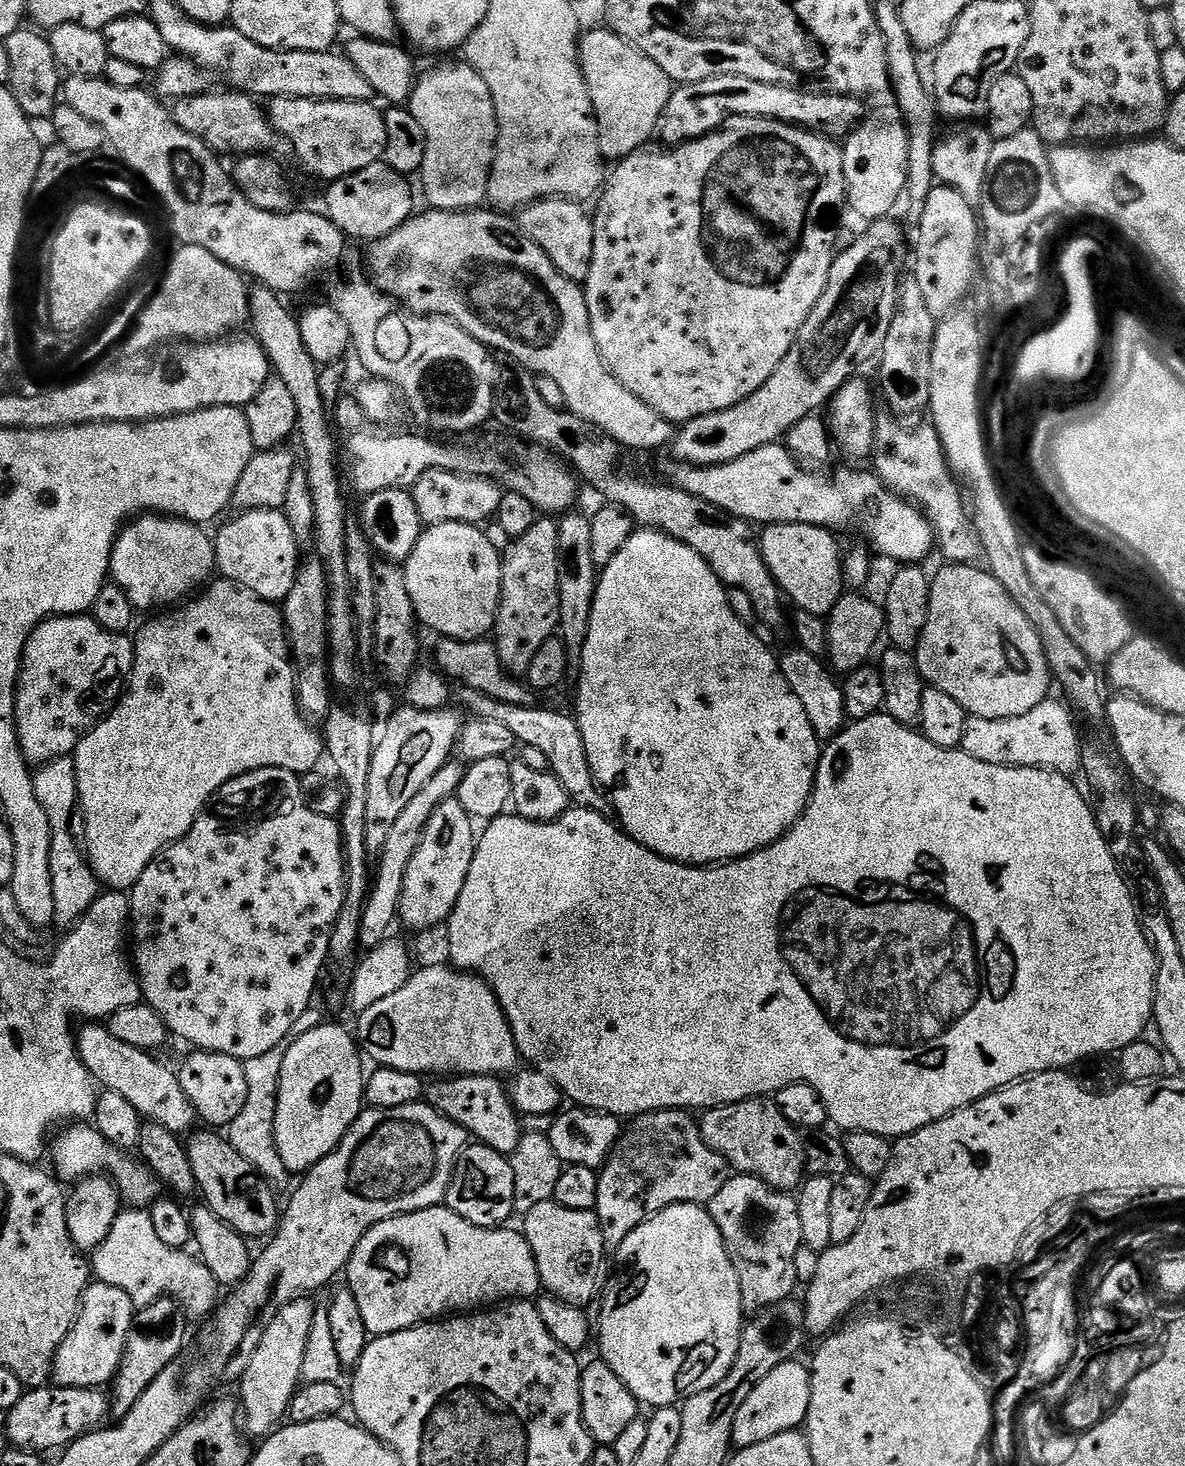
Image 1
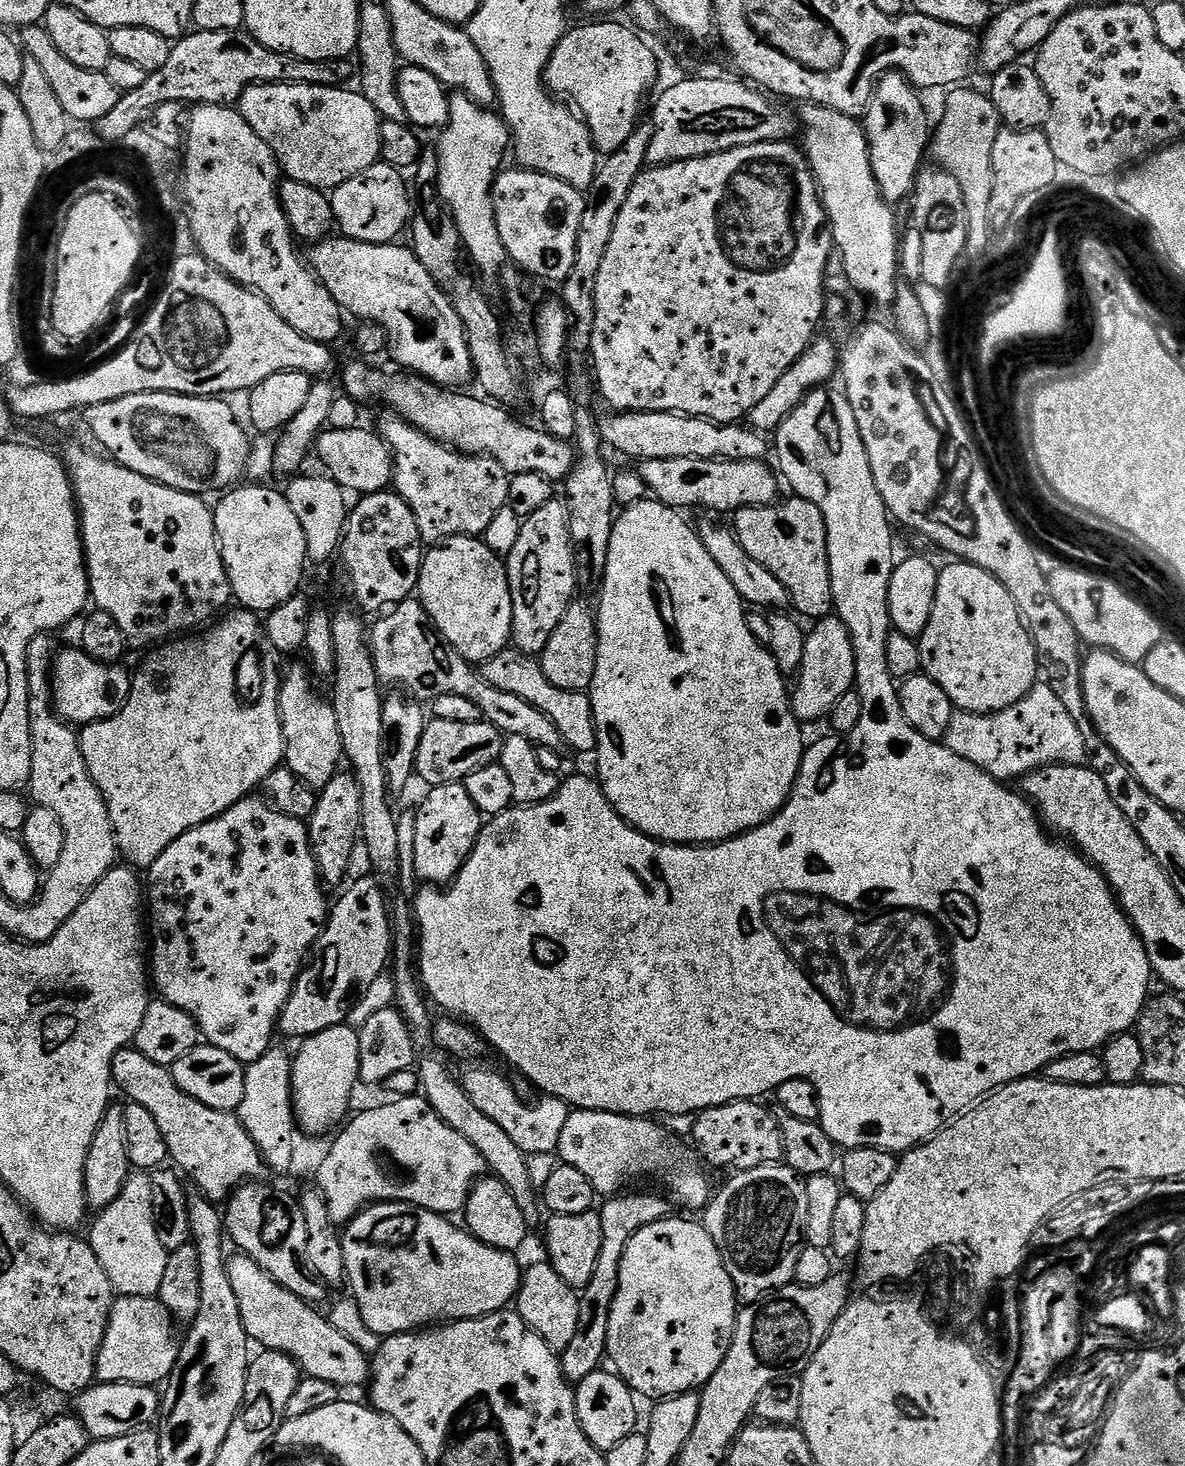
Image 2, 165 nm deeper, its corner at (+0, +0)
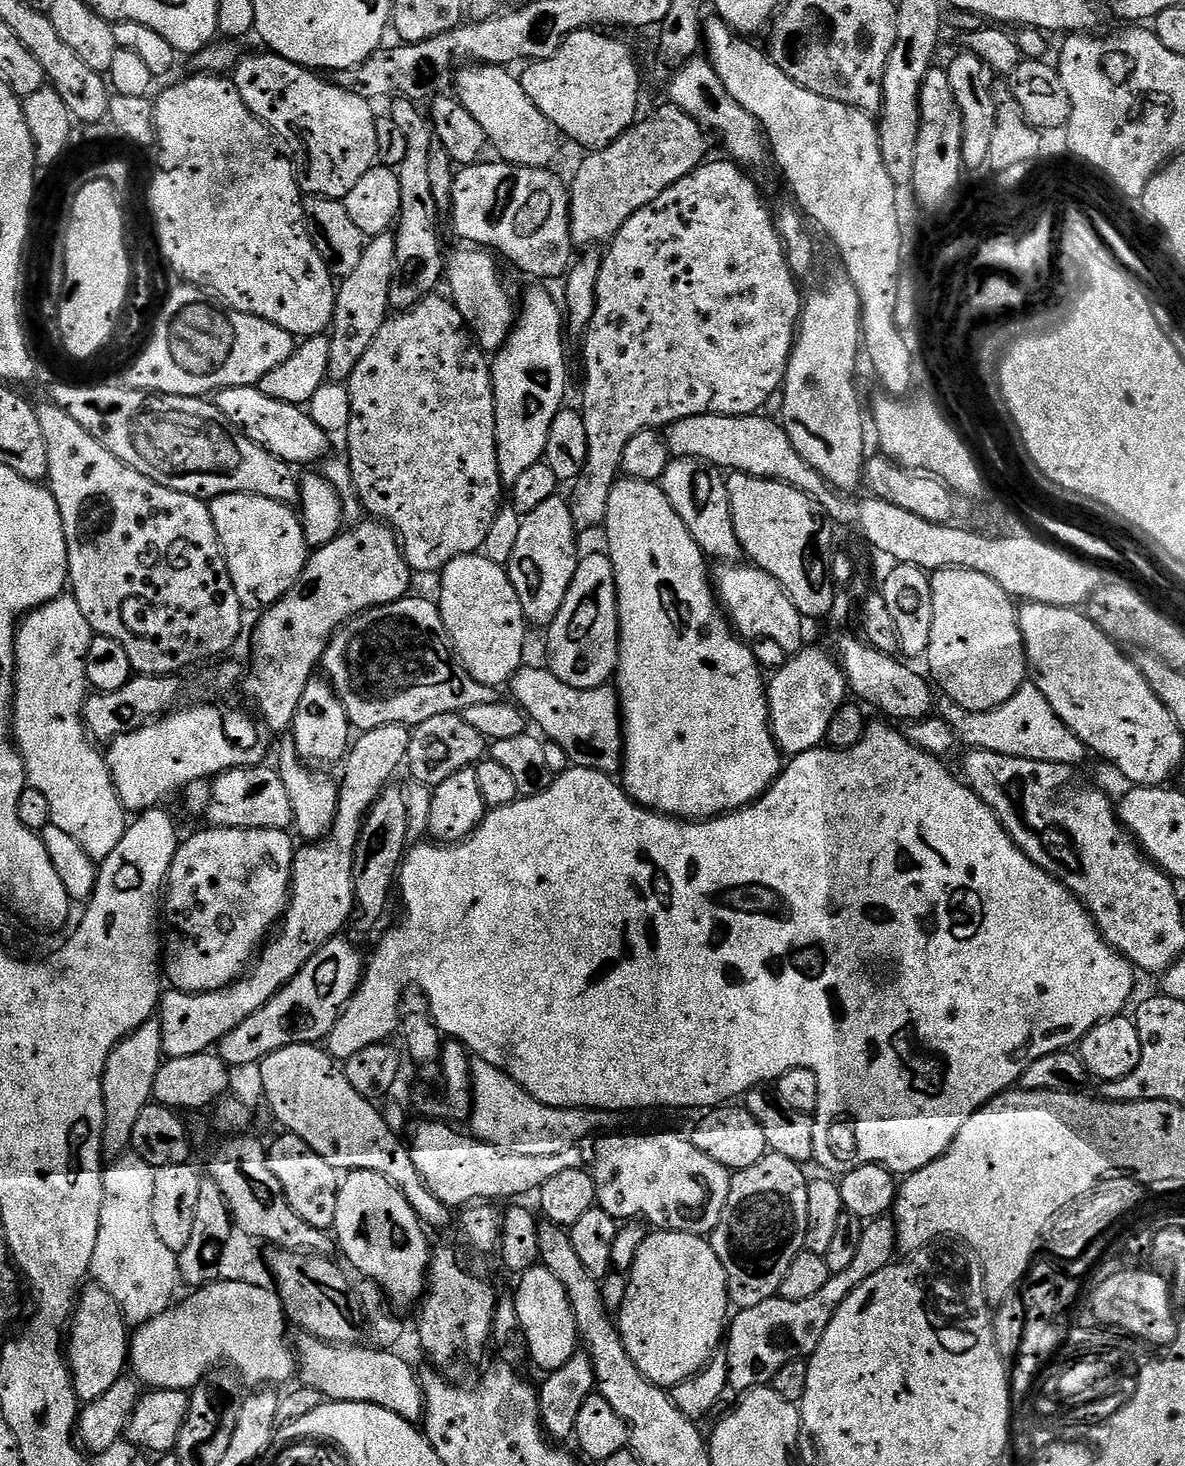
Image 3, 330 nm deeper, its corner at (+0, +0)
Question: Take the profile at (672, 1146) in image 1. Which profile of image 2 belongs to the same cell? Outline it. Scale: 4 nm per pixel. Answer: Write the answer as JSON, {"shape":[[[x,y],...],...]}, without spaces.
{"shape":[[[640,1192],[637,1196],[627,1194],[613,1195],[605,1199],[604,1208],[599,1209],[602,1222],[602,1250],[598,1254],[598,1266],[594,1266],[594,1275],[590,1282],[579,1293],[578,1330],[566,1350],[559,1353],[562,1374],[570,1382],[579,1382],[582,1378],[590,1378],[605,1363],[608,1351],[608,1331],[610,1330],[610,1310],[614,1306],[614,1298],[620,1281],[620,1263],[626,1250],[626,1242],[638,1230],[650,1226],[654,1222],[665,1219],[669,1215],[668,1204],[660,1196],[647,1196]]]}

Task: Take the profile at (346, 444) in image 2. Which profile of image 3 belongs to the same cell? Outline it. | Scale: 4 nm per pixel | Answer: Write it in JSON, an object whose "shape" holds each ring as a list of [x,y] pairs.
{"shape":[[[256,386],[222,388],[215,395],[214,403],[243,436],[250,438],[250,442],[254,442],[262,450],[282,458],[290,465],[312,464],[315,460],[323,461],[329,455],[329,453],[327,454],[329,433],[323,432],[308,417],[307,411],[301,405],[266,398],[266,394],[262,394],[259,387]]]}

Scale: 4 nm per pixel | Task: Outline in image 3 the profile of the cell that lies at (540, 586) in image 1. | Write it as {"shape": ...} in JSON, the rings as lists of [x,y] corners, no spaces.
{"shape":[[[557,494],[546,498],[542,506],[530,510],[530,514],[521,519],[518,543],[514,545],[514,554],[510,554],[506,565],[510,582],[518,594],[518,602],[522,602],[525,621],[532,626],[537,624],[540,630],[547,629],[554,622],[558,610],[562,610],[566,590],[570,590],[578,563],[578,533],[572,517],[572,506],[562,496]]]}

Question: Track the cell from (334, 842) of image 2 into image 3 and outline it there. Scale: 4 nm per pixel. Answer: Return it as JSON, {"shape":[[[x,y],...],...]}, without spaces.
{"shape":[[[387,724],[378,726],[369,732],[360,732],[351,741],[348,755],[342,761],[344,777],[339,777],[340,797],[338,798],[338,810],[336,821],[332,824],[332,831],[322,840],[305,843],[304,848],[297,847],[292,857],[292,890],[288,898],[288,908],[278,927],[269,935],[266,943],[261,947],[258,955],[253,959],[246,974],[233,984],[220,988],[217,992],[181,992],[168,990],[160,997],[158,1019],[162,1030],[162,1050],[169,1060],[174,1058],[190,1058],[190,1054],[202,1054],[215,1049],[234,1026],[246,1022],[278,990],[282,990],[292,981],[294,974],[314,958],[314,954],[322,946],[326,946],[328,940],[335,940],[341,935],[345,927],[349,927],[352,912],[356,909],[354,898],[354,846],[358,842],[358,834],[364,825],[364,819],[368,811],[374,806],[374,802],[380,797],[380,791],[389,787],[392,775],[407,761],[408,747],[410,746],[411,731],[403,724]]]}

